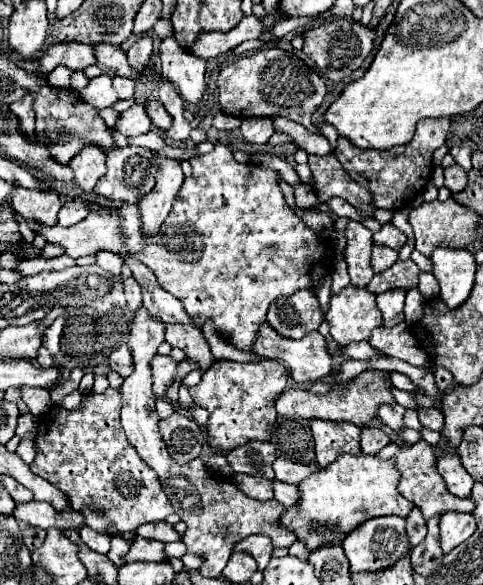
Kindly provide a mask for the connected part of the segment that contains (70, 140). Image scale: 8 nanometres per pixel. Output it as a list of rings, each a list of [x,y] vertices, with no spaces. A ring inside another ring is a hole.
[[[53,86],[49,88],[39,88],[35,92],[35,134],[39,140],[45,140],[49,144],[49,152],[53,152],[53,158],[59,164],[69,164],[69,160],[83,148],[83,144],[97,144],[101,150],[109,152],[115,146],[115,140],[111,136],[111,130],[105,126],[103,118],[99,116],[97,108],[91,104],[85,104],[77,94],[73,92],[63,92]]]

